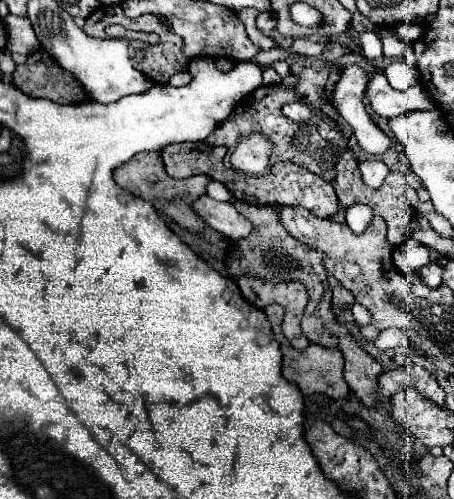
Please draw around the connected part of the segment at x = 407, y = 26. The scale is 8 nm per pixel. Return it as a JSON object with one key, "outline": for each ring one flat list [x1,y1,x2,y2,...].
{"outline":[[402,23,402,25,396,27,396,31,400,33,402,41,406,41,406,43,410,45,410,43,414,43,416,39,420,39,420,35,424,33,422,27,423,26,418,23]]}

